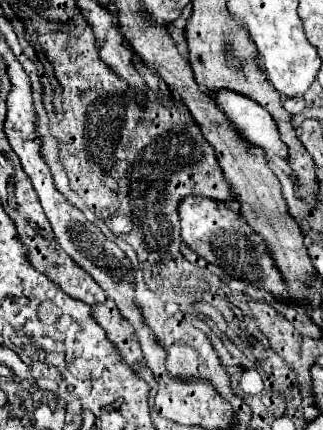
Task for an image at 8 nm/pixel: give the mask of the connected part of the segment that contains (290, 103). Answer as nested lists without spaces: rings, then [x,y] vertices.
[[[297,95],[297,97],[287,97],[285,103],[283,103],[283,107],[285,107],[285,111],[289,111],[291,115],[301,115],[303,109],[305,109],[305,101],[303,101],[301,95]]]

